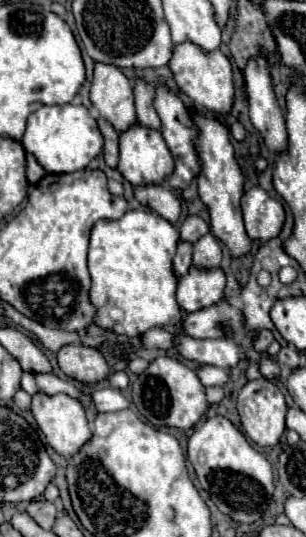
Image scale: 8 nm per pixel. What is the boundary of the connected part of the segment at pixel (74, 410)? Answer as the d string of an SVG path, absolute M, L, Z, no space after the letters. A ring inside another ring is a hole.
M42 392L36 394L32 398L32 414L38 428L46 436L46 442L64 458L74 456L74 452L78 452L78 448L82 448L82 444L86 444L92 436L82 404L66 394L56 394L56 396L46 396Z

